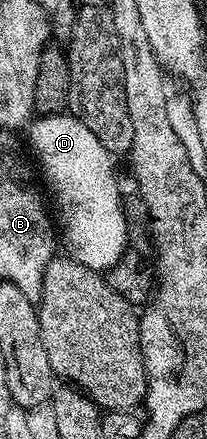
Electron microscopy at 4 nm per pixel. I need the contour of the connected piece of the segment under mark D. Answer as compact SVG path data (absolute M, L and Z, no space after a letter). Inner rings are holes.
M70 112L44 114L36 117L30 126L31 131L28 132L26 141L29 143L33 158L35 153L34 161L37 166L39 161L38 169L41 171L45 186L47 181L46 189L49 194L51 189L51 194L55 197L55 206L59 209L57 222L61 227L62 241L64 238L68 248L71 249L68 250L70 257L85 264L85 268L90 270L111 271L123 259L123 254L127 250L127 217L123 215L123 198L121 193L119 194L119 182L115 179L116 159L103 147L101 140L97 140L97 136L93 136L93 132L89 132L89 128L85 128L85 124L81 124L81 120L77 120Z

